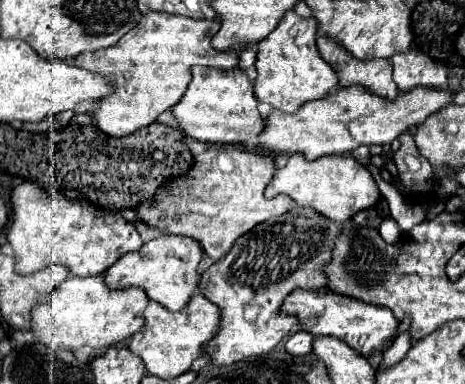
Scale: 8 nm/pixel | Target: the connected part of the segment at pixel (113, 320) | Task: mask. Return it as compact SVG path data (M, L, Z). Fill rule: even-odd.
M103 275L85 277L85 279L83 277L69 277L67 281L63 281L59 285L59 289L51 295L51 299L47 303L33 305L31 333L35 335L35 341L45 343L53 351L61 351L61 349L75 351L85 345L89 345L93 349L107 349L109 345L115 345L115 343L129 339L133 333L137 333L143 327L143 311L145 311L147 303L149 303L149 299L139 289L121 289L121 291L109 289L103 281Z

